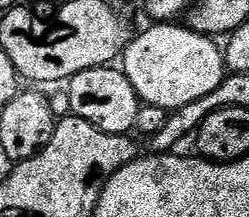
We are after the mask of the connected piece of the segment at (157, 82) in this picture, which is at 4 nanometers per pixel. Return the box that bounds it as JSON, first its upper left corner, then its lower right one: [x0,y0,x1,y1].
[120,22,226,113]

